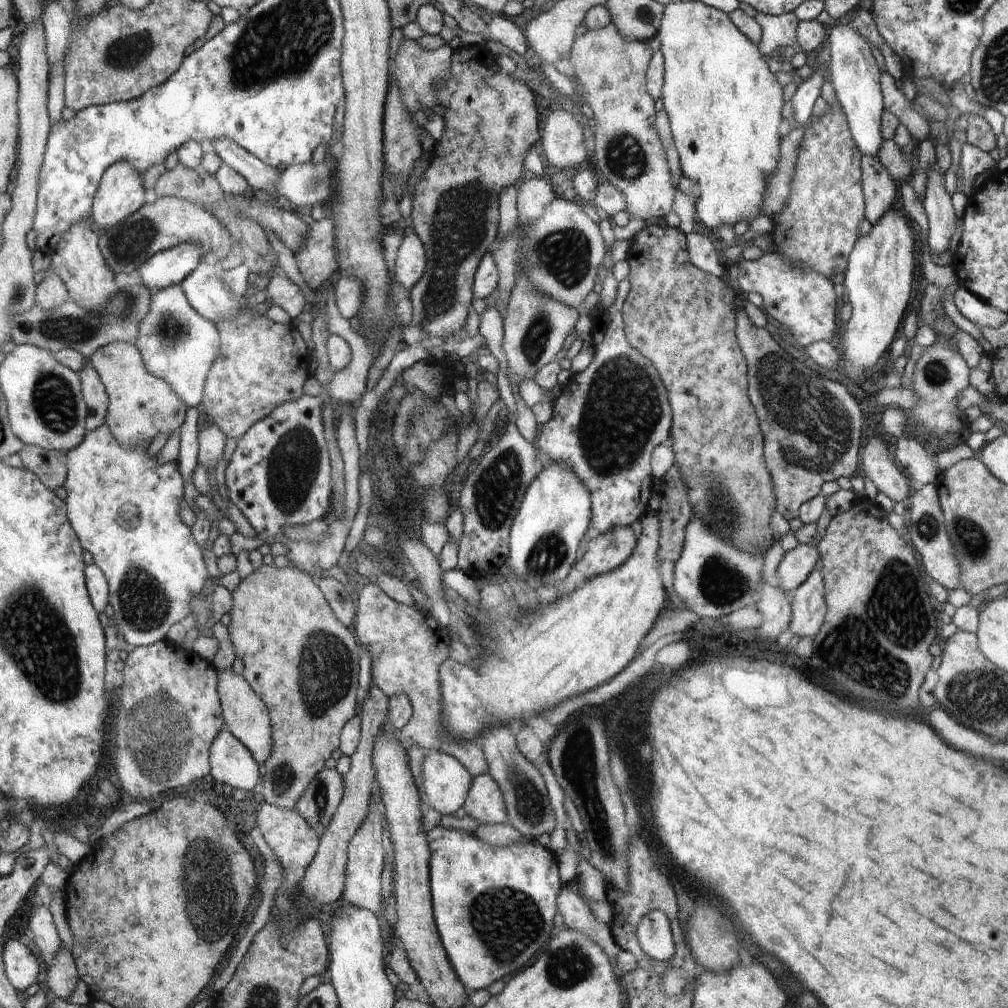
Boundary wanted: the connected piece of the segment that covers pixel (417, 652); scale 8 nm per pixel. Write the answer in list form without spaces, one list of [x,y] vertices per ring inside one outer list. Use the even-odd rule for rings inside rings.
[[[368,583],[363,588],[353,588],[357,609],[352,630],[359,644],[364,644],[372,658],[372,681],[389,698],[398,694],[406,696],[413,709],[412,718],[397,738],[408,751],[418,746],[430,752],[442,752],[456,758],[474,778],[489,774],[478,738],[455,742],[441,728],[440,665],[448,659],[448,647],[453,641],[430,614],[415,606],[406,606],[392,600],[379,586]]]

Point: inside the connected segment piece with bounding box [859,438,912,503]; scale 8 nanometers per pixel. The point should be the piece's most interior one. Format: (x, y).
(885, 474)

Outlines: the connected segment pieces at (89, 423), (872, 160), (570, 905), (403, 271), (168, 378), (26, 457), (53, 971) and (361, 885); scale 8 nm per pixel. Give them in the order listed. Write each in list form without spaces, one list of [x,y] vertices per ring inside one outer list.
[[[88,357],[85,358],[84,367],[77,373],[77,376],[80,378],[81,394],[89,411],[85,421],[85,429],[88,432],[105,425],[109,397]]]
[[[862,155],[861,185],[865,196],[865,219],[875,225],[900,202],[900,188],[876,157]]]
[[[562,886],[557,896],[557,913],[564,918],[564,925],[569,929],[576,929],[594,939],[608,955],[612,971],[622,987],[625,972],[618,966],[617,959],[620,948],[613,939],[611,928],[597,919],[589,906],[580,895],[570,888]]]
[[[414,233],[404,237],[396,258],[396,281],[407,291],[412,291],[423,278],[427,268],[426,250]]]
[[[179,285],[154,292],[149,303],[148,315],[139,323],[139,332],[134,346],[140,352],[146,371],[164,380],[188,408],[197,408],[202,403],[208,374],[219,358],[221,343],[215,324],[192,309]]]
[[[25,445],[19,455],[24,469],[32,472],[48,490],[55,492],[63,486],[67,476],[66,453]]]
[[[62,945],[59,954],[56,954],[56,958],[50,962],[48,970],[46,971],[46,977],[42,980],[42,988],[46,989],[51,997],[68,1000],[80,980],[70,949],[66,949]]]
[[[373,783],[371,792],[371,810],[367,818],[360,826],[360,829],[354,834],[347,851],[347,864],[345,873],[345,888],[343,896],[346,901],[356,907],[371,911],[377,918],[385,916],[385,908],[381,896],[381,874],[384,867],[385,850],[383,848],[383,827],[381,810],[375,807],[372,794],[377,791],[378,785]]]

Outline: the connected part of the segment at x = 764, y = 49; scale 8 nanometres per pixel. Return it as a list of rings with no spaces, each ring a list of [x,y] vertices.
[[[756,11],[753,17],[761,28],[761,39],[757,47],[764,56],[774,54],[776,48],[792,47],[797,41],[796,33],[799,20],[794,13],[765,15]]]

